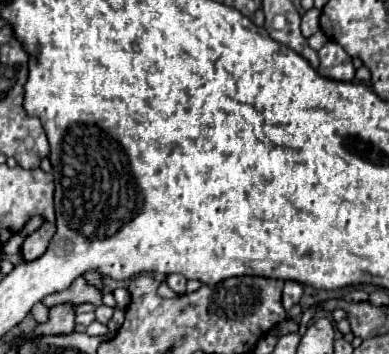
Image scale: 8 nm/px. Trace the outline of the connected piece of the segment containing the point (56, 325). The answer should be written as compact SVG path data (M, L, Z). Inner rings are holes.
M62 304L50 308L50 318L46 324L38 324L34 334L66 334L74 330L74 310L72 304Z

